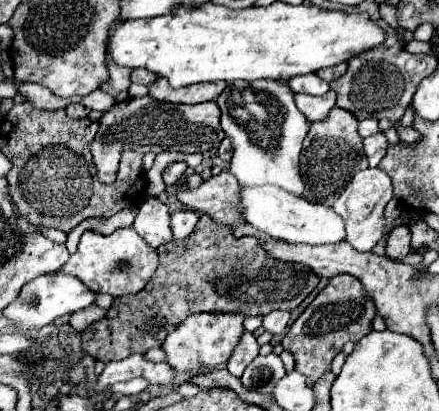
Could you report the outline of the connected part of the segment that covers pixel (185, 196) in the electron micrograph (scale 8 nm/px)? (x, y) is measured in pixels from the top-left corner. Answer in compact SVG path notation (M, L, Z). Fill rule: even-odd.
M221 171L209 181L203 181L197 189L177 191L175 199L189 209L213 215L213 219L219 223L237 227L237 223L245 221L237 211L237 187L237 179L231 173Z

